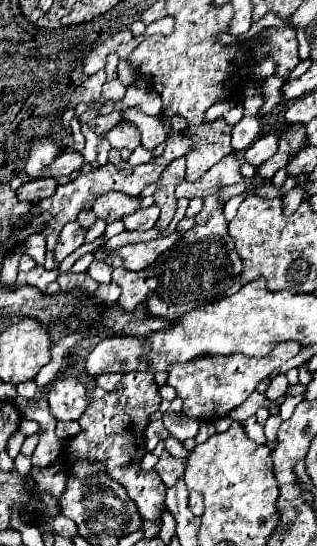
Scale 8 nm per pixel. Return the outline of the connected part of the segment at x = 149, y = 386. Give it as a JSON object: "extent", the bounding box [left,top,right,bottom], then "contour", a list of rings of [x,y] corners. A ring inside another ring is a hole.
{"extent":[63,373,165,521],"contour":[[[125,373],[113,391],[103,391],[95,387],[89,395],[89,401],[89,407],[79,419],[81,431],[75,437],[65,439],[63,445],[63,461],[67,469],[71,469],[73,461],[77,463],[83,459],[89,463],[105,463],[107,475],[125,487],[127,495],[137,503],[139,513],[147,521],[159,521],[161,511],[165,509],[165,483],[153,469],[141,469],[141,459],[147,453],[145,429],[149,417],[159,409],[161,403],[153,373]]]}

